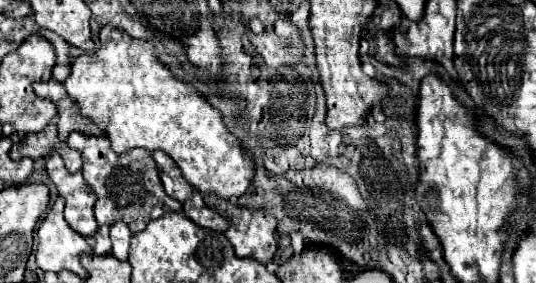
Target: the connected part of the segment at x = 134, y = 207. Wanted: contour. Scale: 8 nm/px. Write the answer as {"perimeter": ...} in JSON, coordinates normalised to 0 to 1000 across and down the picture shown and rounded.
{"perimeter":[[[132,470],[125,512],[151,534],[155,555],[155,625],[181,689],[177,767],[185,795],[211,795],[233,781],[248,823],[271,809],[282,774],[297,774],[308,753],[338,746],[338,717],[312,696],[293,618],[293,583],[282,548],[263,548],[263,583],[226,583],[222,548],[207,527],[200,484],[166,484],[155,470]]]}

